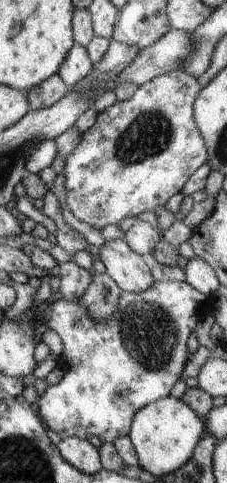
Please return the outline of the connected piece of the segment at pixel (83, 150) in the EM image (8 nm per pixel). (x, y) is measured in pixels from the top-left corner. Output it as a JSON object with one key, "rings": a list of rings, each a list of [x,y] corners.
{"rings":[[[173,70],[138,87],[131,99],[116,102],[98,112],[96,123],[83,133],[76,150],[63,161],[66,201],[72,215],[101,230],[107,225],[119,225],[124,219],[137,218],[142,213],[166,206],[184,188],[192,173],[208,160],[207,148],[193,115],[193,104],[200,91],[196,78],[187,72]]]}

